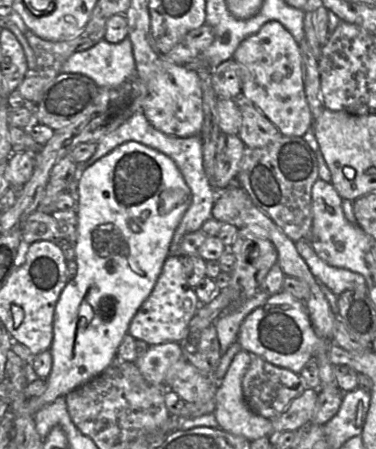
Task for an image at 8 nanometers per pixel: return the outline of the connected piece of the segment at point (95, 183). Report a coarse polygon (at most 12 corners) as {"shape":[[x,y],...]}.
{"shape":[[136,141],[77,182],[77,273],[34,416],[101,374],[191,191]]}

